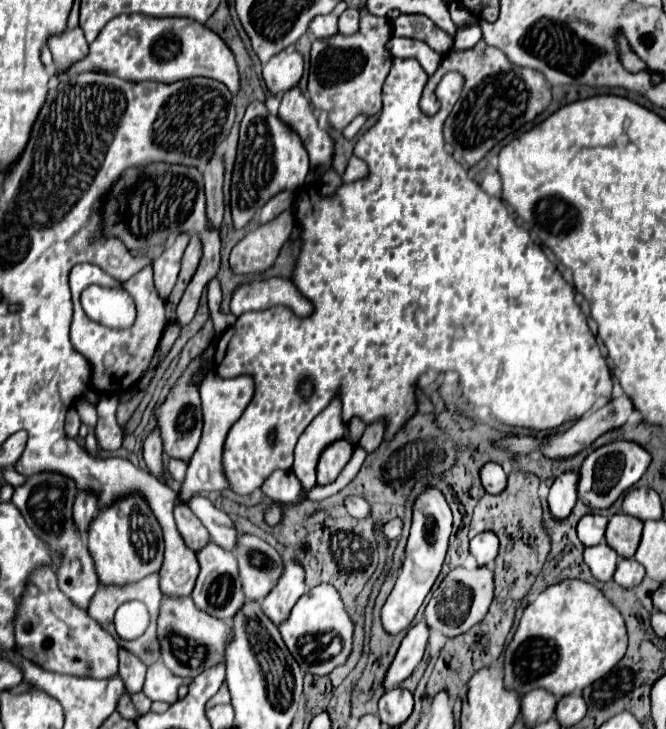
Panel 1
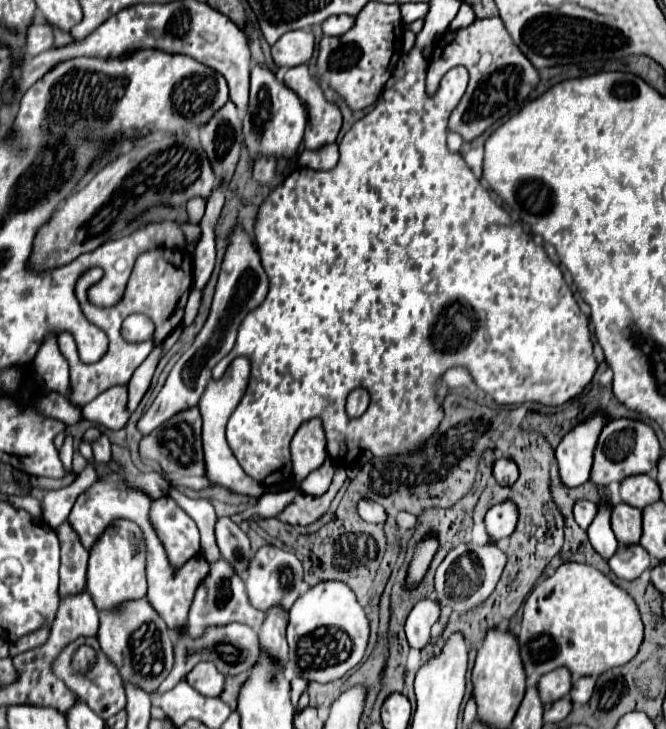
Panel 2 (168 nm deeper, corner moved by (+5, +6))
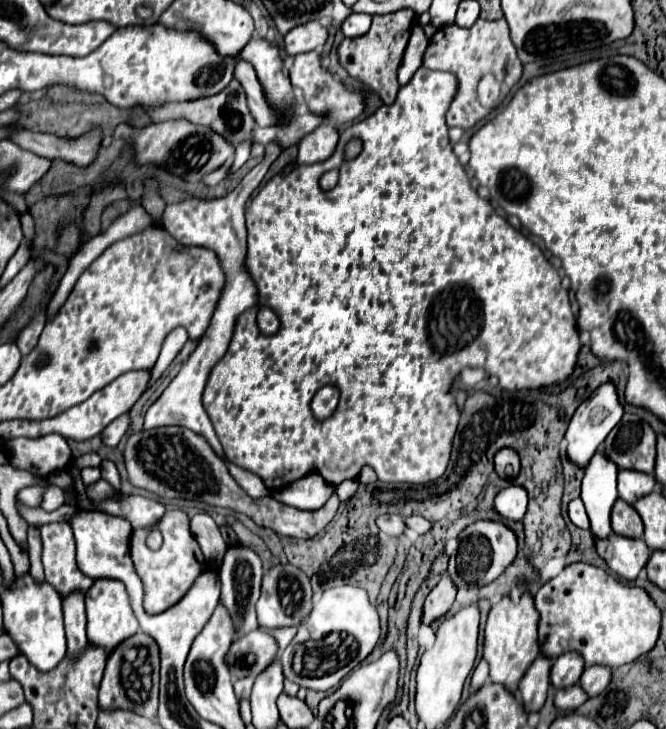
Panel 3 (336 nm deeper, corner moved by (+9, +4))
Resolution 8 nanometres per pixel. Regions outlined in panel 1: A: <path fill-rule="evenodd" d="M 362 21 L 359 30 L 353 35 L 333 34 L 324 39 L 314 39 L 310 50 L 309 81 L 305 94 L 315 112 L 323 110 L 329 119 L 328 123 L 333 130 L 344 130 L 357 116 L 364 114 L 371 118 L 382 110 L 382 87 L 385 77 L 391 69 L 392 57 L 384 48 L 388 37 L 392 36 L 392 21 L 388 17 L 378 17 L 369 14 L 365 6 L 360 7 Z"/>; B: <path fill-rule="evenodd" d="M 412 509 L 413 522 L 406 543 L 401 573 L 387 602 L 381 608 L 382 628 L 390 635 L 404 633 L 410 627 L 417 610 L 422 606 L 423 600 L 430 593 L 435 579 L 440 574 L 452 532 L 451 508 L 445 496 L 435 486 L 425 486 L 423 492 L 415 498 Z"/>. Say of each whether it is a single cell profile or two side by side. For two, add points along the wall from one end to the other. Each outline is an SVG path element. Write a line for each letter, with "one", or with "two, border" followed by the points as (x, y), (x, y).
A: one
B: one

